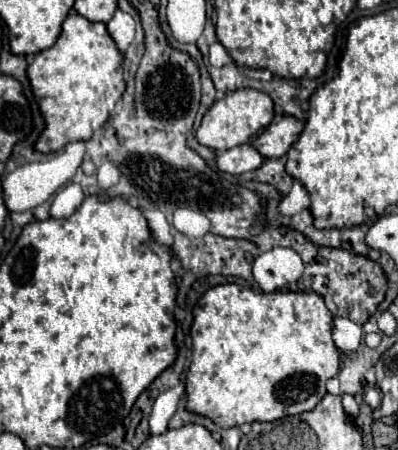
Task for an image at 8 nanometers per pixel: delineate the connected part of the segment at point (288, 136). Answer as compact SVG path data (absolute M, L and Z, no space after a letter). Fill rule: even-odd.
M285 115L281 119L277 119L275 123L271 123L261 135L257 135L253 139L253 145L267 159L283 157L289 151L291 143L301 135L303 127L305 127L305 123L301 119Z

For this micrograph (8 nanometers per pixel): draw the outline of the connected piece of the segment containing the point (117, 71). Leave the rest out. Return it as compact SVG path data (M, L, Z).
M71 13L63 23L57 43L37 53L27 69L35 99L47 123L35 147L43 153L53 153L71 141L91 139L105 125L115 103L125 93L123 73L123 53L109 35L107 25Z

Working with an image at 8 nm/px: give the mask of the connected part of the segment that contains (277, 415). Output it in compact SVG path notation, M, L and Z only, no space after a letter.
M235 283L217 285L213 289L209 289L199 299L199 303L195 307L195 321L191 327L191 339L193 339L193 361L191 361L191 367L187 371L187 379L185 379L187 409L193 413L209 417L213 423L217 423L223 429L237 427L243 423L253 423L253 421L275 421L275 419L283 419L287 415L299 415L303 411L315 409L317 403L323 399L323 395L327 395L327 389L325 389L327 379L331 379L339 373L339 363L341 363L341 351L333 343L333 313L327 309L323 297L315 291L309 291L309 293L307 291L265 293L254 288L235 285Z

